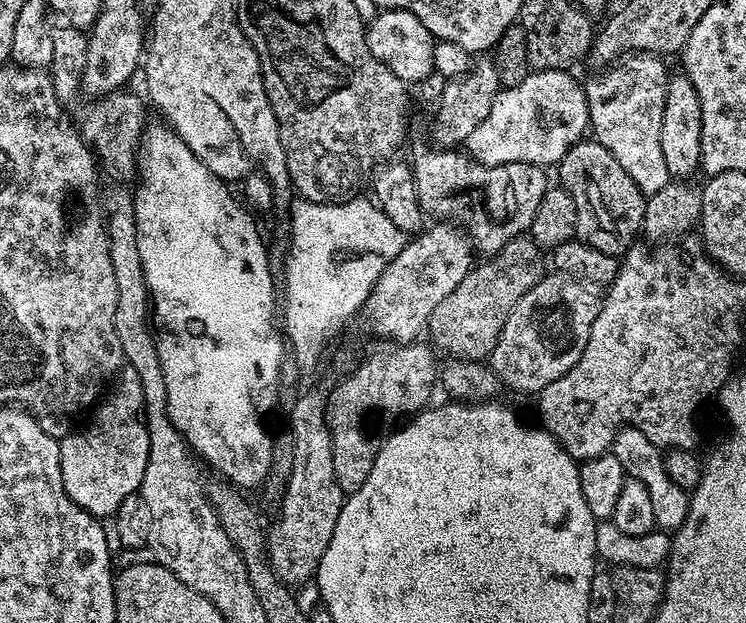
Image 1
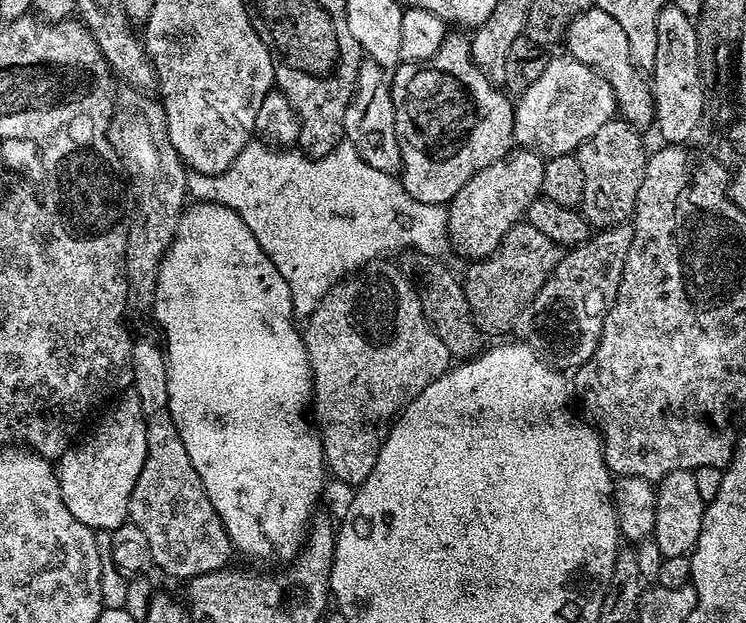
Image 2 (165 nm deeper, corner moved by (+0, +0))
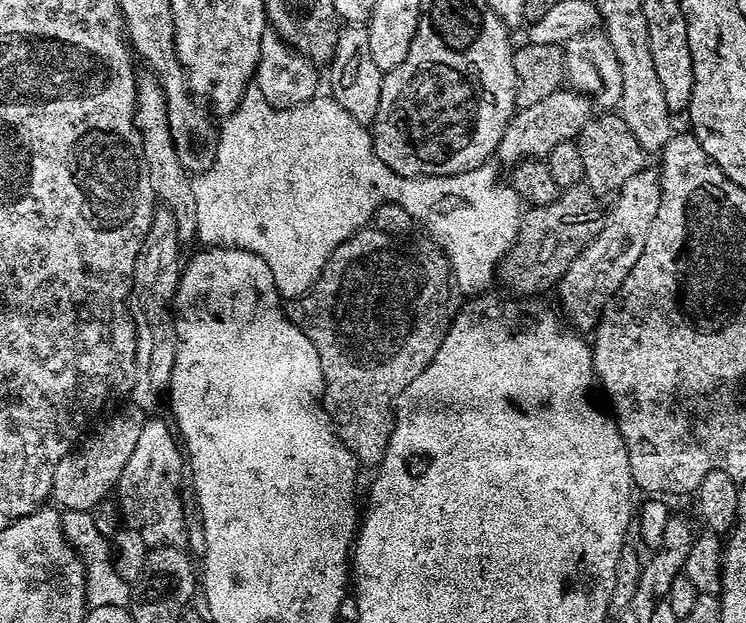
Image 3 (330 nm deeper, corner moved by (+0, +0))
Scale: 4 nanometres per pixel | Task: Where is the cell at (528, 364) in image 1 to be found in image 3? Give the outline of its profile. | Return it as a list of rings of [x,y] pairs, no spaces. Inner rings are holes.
[[[651,166],[642,167],[615,193],[614,200],[616,205],[607,209],[602,230],[598,230],[582,254],[570,262],[558,285],[559,311],[563,319],[576,330],[595,329],[608,303],[622,282],[626,282],[626,274],[630,274],[630,270],[634,270],[634,262],[642,258],[642,250],[646,250],[646,234],[652,232],[654,218],[658,218],[658,206],[662,202],[659,171]]]

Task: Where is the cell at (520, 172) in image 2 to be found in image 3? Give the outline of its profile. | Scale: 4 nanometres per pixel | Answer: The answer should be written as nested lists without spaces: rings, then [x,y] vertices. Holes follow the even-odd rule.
[[[575,90],[550,94],[550,98],[521,107],[513,115],[502,134],[502,142],[496,147],[495,159],[501,165],[515,166],[525,158],[546,158],[559,143],[575,141],[582,128],[593,119],[594,104],[589,97]]]

